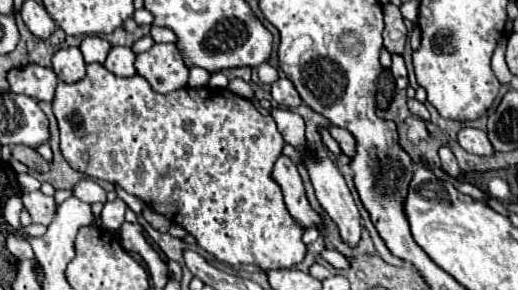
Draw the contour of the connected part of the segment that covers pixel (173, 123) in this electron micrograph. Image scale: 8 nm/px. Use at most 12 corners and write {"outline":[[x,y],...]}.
{"outline":[[88,64],[52,110],[72,170],[232,266],[292,268],[274,118]]}

